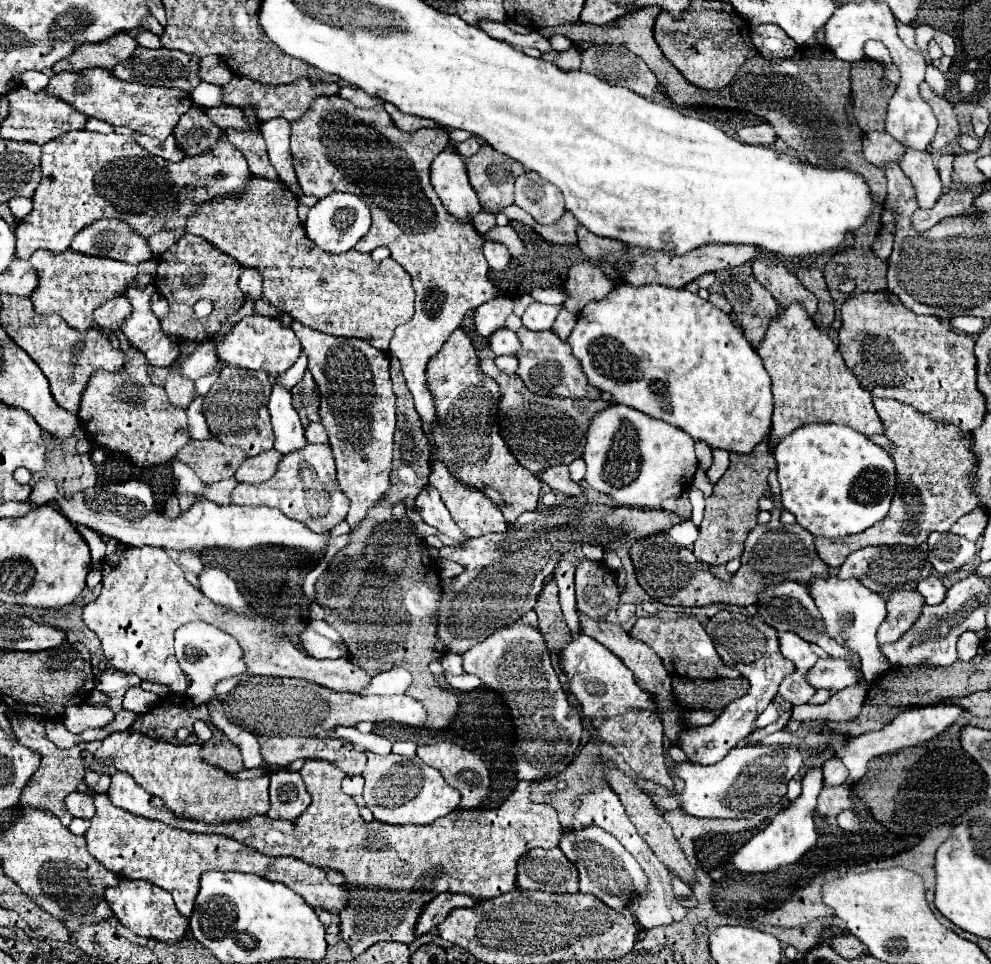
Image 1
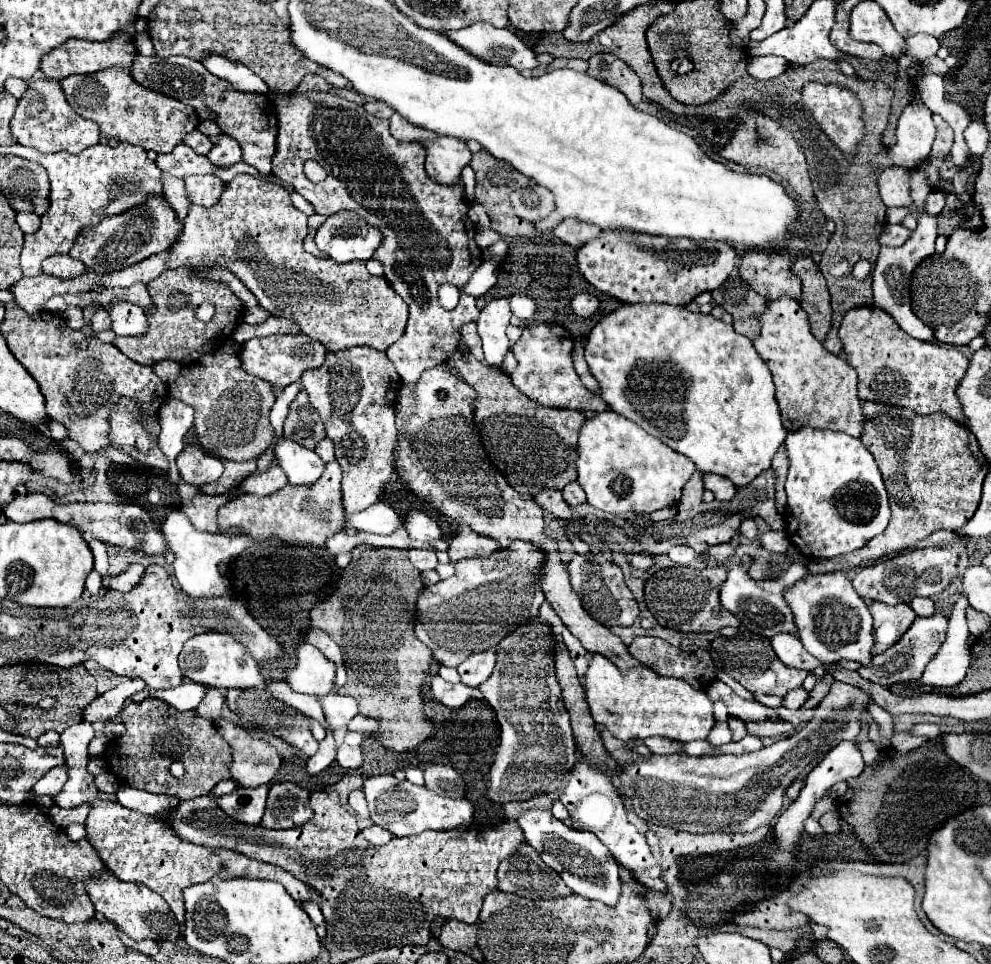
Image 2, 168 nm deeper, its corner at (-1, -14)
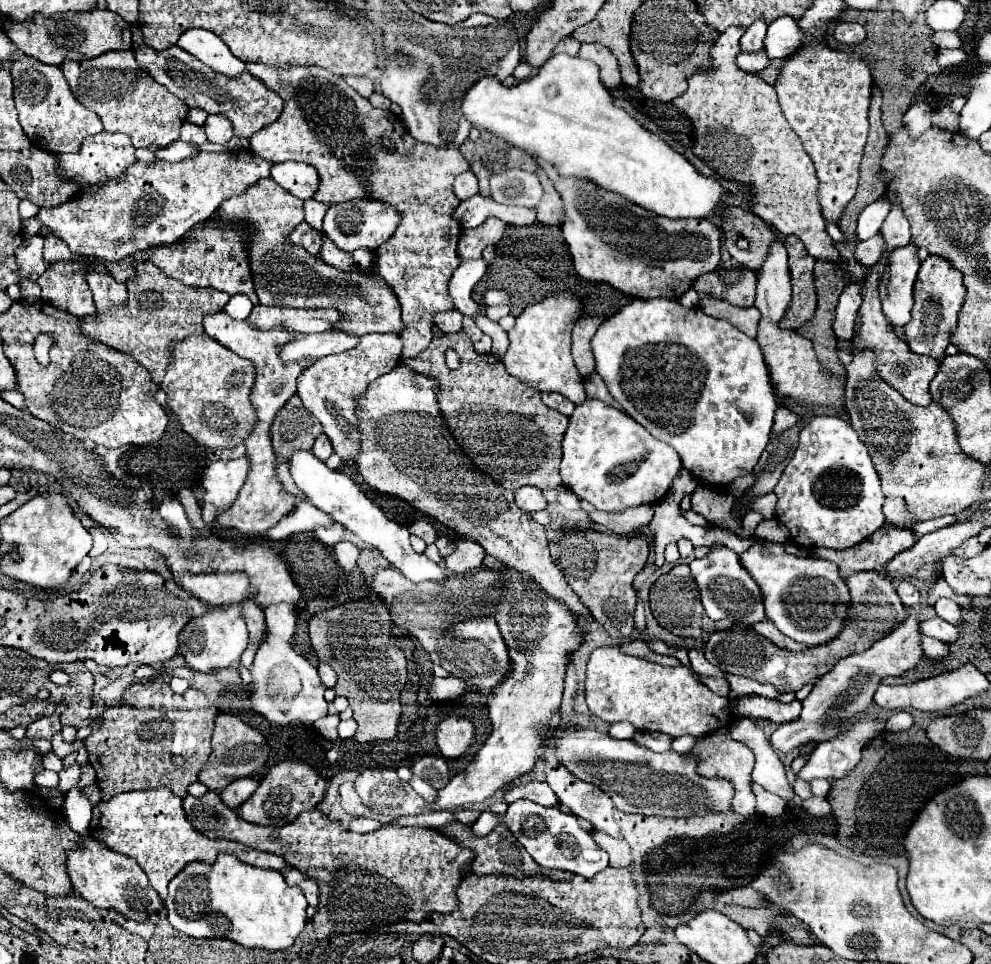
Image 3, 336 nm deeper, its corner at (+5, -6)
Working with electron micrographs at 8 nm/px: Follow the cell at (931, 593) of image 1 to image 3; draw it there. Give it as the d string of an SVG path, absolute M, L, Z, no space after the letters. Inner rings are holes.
M901 580L897 584L897 594L899 594L899 598L901 598L901 602L905 606L915 606L919 602L919 598L921 598L917 586L911 584L911 582L907 582L907 580Z

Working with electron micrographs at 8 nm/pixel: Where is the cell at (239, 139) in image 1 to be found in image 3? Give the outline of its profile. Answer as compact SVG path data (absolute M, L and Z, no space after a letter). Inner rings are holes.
M135 46L133 54L135 54L135 60L139 62L139 66L147 74L151 74L151 78L155 78L159 84L163 84L171 94L181 98L189 108L203 108L209 114L221 114L227 120L231 120L233 132L239 138L251 140L251 136L255 132L259 132L265 126L269 126L271 122L275 122L283 110L281 98L275 92L267 90L265 84L259 78L251 76L249 72L243 72L237 78L227 78L223 74L213 72L205 64L201 64L197 58L187 54L179 46L171 46L163 52L151 50L149 46Z

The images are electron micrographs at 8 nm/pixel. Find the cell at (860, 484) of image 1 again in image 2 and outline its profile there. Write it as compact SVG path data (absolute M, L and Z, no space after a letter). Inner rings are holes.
M803 426L787 434L785 446L789 454L789 474L785 482L787 538L793 546L801 550L803 556L835 558L835 556L863 548L871 538L875 538L887 528L891 510L889 510L889 498L885 492L885 484L873 460L873 454L859 442L859 438L853 438L845 432Z

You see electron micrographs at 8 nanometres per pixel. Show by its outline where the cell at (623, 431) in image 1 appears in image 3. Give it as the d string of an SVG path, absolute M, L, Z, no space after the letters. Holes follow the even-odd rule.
M585 400L583 404L575 406L575 412L569 420L569 428L563 436L561 478L563 486L573 490L581 500L591 502L597 510L619 512L629 506L659 502L663 494L667 494L681 468L683 464L679 454L669 444L653 438L639 422L635 422L625 412L599 400Z

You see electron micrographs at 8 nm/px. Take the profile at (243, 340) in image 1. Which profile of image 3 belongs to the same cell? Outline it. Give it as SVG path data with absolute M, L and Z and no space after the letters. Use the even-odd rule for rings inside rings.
M323 332L323 334L305 334L305 336L301 334L301 336L293 338L293 342L279 346L279 358L285 364L299 362L305 358L319 360L329 354L349 350L355 344L357 344L355 336L347 336L341 332Z

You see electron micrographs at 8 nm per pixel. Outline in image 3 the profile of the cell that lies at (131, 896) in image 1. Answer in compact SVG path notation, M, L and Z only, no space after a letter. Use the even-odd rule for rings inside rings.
M89 836L83 838L83 848L67 854L67 872L75 892L97 908L115 910L121 916L137 922L145 922L149 916L157 914L163 908L163 900L149 886L145 872L137 866L135 860L111 852L105 844Z

